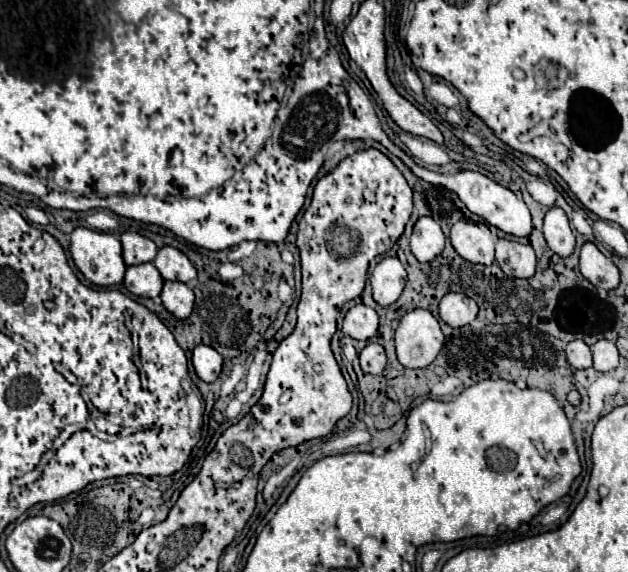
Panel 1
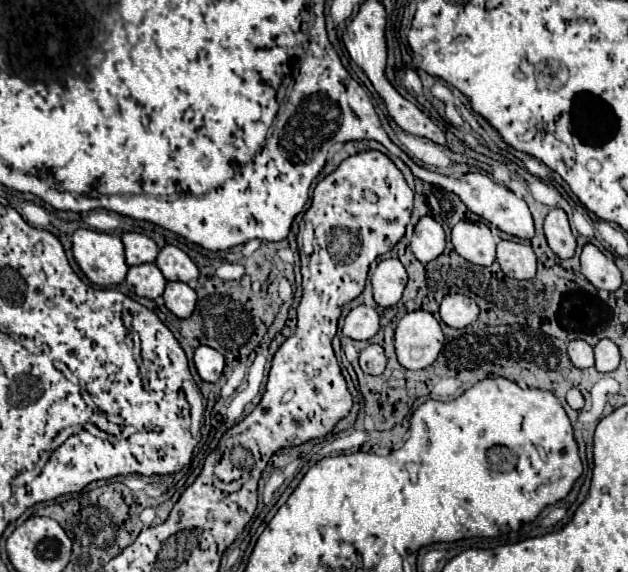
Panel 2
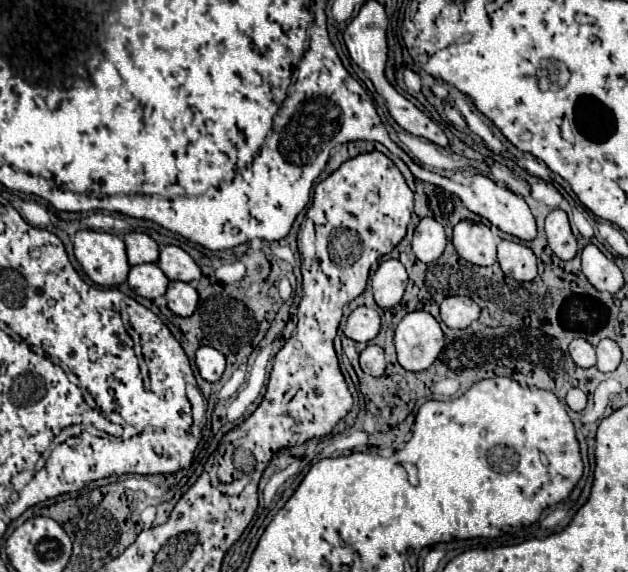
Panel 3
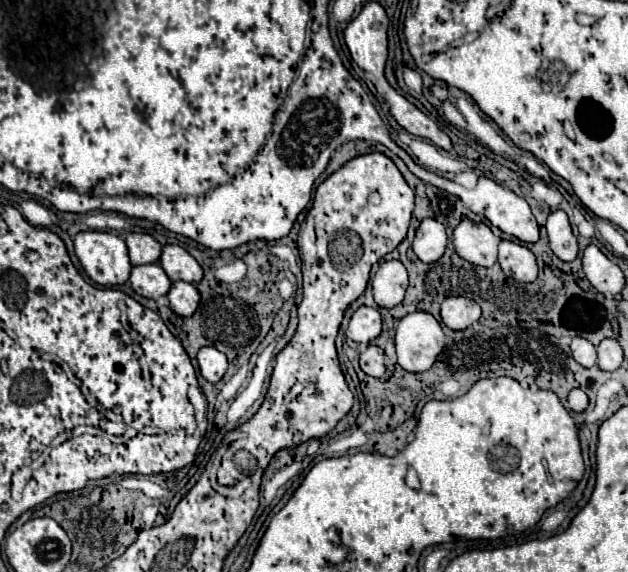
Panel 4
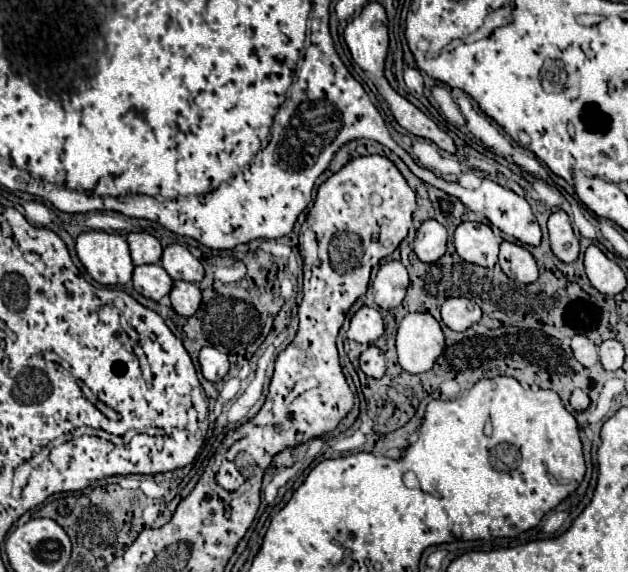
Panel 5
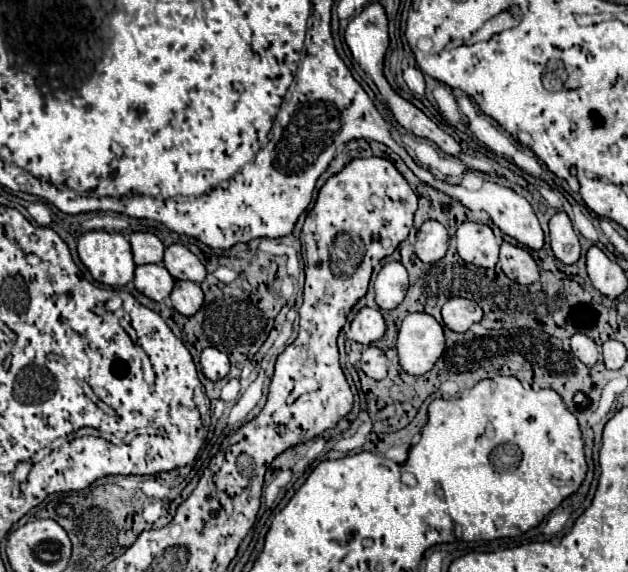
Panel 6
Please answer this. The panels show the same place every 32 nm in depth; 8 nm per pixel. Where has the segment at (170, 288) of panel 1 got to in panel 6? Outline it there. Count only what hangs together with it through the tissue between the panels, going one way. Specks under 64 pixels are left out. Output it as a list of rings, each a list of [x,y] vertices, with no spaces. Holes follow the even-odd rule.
[[[178,280],[174,284],[170,298],[172,298],[172,306],[176,312],[180,312],[184,316],[192,316],[200,310],[200,306],[204,302],[204,292],[196,282]]]

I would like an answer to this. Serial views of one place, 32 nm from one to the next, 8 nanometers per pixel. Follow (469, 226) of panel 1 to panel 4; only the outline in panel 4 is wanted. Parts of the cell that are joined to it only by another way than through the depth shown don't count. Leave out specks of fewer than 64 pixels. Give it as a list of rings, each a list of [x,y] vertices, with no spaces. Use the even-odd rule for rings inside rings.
[[[462,220],[454,228],[452,244],[460,258],[476,264],[476,266],[494,266],[498,238],[486,224],[478,224],[472,220]]]

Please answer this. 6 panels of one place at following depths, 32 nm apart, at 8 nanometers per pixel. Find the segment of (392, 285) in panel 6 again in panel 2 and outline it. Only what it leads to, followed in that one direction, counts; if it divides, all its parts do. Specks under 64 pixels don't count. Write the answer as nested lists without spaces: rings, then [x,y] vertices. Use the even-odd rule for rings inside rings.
[[[398,258],[382,260],[370,278],[376,304],[380,304],[382,308],[394,306],[404,292],[406,280],[408,280],[408,274]]]

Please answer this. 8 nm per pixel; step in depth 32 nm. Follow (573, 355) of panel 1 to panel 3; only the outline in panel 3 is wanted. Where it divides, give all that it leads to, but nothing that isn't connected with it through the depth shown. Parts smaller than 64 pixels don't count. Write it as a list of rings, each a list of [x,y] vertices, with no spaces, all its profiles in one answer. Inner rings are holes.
[[[576,338],[570,342],[570,358],[574,360],[576,366],[580,368],[592,368],[596,364],[596,352],[594,346],[588,344],[582,338]]]

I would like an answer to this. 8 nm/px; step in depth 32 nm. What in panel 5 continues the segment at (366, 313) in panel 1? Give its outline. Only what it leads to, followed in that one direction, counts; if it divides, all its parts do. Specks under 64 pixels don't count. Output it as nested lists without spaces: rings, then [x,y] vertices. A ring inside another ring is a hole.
[[[362,306],[354,318],[350,320],[350,328],[346,336],[358,344],[372,344],[384,332],[384,322],[378,310]]]

